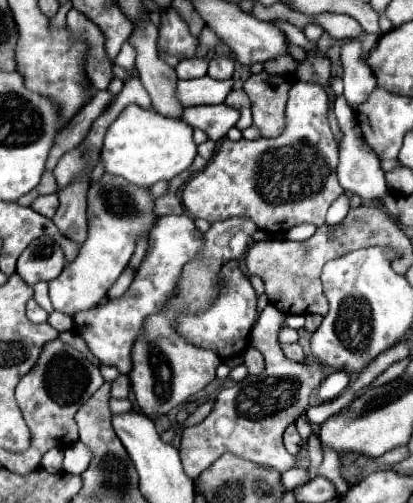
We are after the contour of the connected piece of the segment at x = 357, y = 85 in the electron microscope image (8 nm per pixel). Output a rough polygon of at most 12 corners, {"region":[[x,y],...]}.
{"region":[[362,43],[342,45],[344,97],[358,109],[376,87]]}

